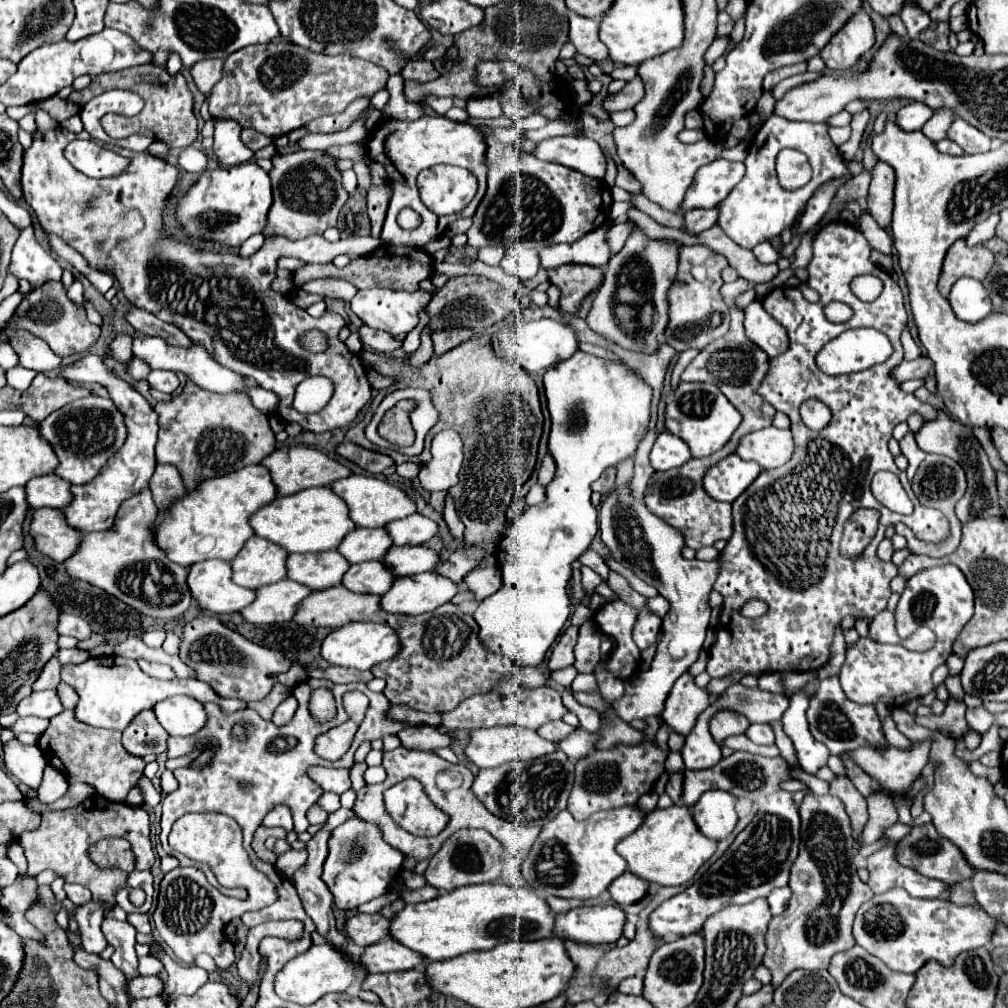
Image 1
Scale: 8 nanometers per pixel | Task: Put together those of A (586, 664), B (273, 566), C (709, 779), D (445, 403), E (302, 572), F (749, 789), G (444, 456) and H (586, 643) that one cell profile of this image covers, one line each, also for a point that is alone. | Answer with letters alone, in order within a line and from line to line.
A H
B
C F
D
E
G

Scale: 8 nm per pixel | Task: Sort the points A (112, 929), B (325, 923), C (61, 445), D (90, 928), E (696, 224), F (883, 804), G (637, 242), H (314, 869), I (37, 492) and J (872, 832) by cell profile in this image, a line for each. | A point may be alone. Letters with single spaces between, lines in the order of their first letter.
A
B H
C
D
E
F J
G
I

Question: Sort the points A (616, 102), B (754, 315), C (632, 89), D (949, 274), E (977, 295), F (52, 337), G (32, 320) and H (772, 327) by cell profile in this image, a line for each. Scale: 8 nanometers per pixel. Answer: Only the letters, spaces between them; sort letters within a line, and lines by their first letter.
A C
B H
D
E
F G

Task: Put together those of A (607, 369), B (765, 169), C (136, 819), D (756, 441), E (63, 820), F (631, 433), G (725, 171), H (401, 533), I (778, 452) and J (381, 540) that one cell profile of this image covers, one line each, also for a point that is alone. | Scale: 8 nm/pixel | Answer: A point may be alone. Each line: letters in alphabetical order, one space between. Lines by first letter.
A F
B
C E
D I
G
H
J

